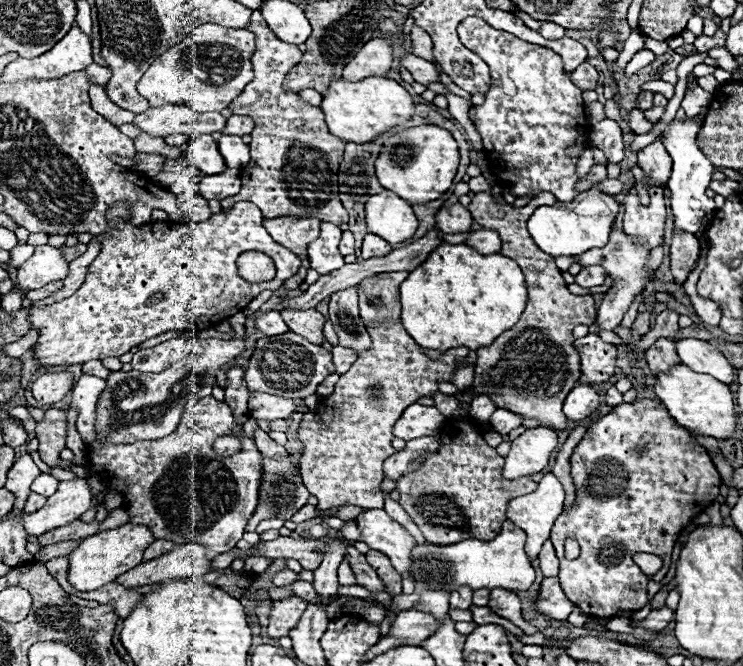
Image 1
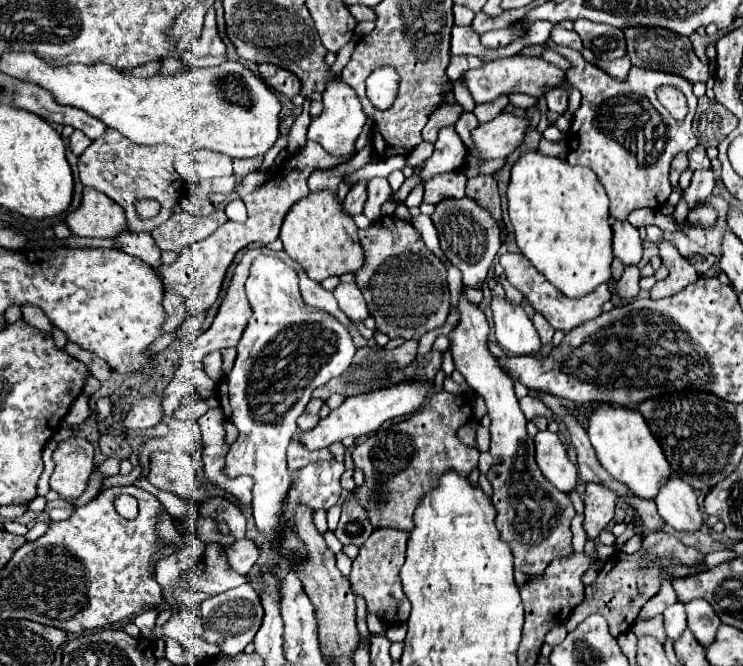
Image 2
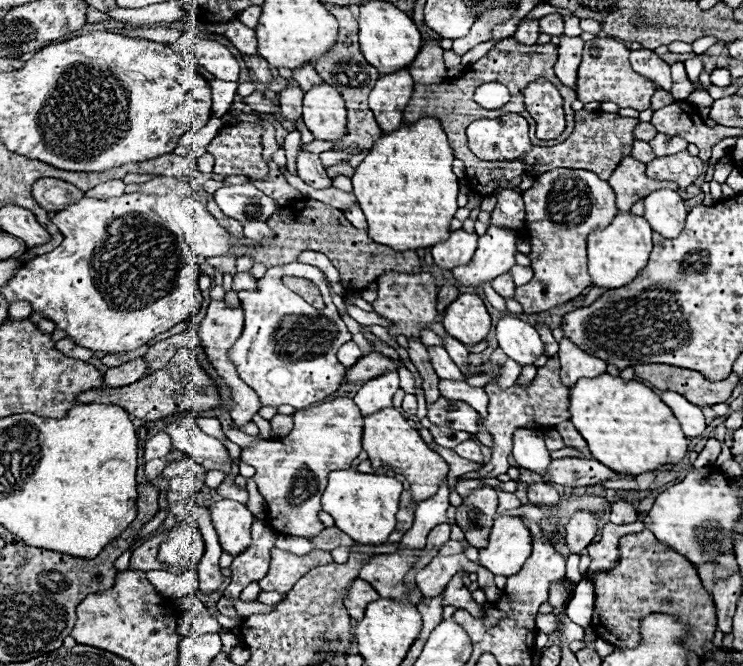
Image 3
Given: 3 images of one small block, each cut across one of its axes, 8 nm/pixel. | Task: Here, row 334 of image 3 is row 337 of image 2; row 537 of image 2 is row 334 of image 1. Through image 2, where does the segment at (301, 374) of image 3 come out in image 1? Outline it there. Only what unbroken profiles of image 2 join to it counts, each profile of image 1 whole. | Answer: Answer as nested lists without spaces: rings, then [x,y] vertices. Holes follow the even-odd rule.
[[[278,310],[264,312],[264,314],[256,320],[256,328],[258,328],[264,336],[278,336],[278,334],[288,332],[288,326],[286,326],[286,322],[280,318],[280,312],[278,312]]]

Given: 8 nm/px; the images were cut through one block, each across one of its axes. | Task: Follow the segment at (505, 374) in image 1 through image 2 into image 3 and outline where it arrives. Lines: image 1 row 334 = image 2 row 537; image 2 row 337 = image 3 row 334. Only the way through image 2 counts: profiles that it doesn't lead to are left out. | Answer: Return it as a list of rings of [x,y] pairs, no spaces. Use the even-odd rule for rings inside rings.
[[[460,294],[442,314],[446,332],[462,344],[478,344],[490,332],[490,314],[478,294]]]

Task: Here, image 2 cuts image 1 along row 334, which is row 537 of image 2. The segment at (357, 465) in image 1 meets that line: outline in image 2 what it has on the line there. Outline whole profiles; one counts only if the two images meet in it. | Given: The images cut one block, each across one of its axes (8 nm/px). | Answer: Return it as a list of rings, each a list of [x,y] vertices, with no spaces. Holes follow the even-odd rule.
[[[392,528],[374,530],[372,536],[360,546],[360,554],[356,556],[348,578],[352,592],[366,600],[366,610],[376,614],[388,626],[404,624],[410,614],[410,602],[402,592],[402,582],[400,582],[400,568],[406,558],[406,542],[408,542],[408,532]]]

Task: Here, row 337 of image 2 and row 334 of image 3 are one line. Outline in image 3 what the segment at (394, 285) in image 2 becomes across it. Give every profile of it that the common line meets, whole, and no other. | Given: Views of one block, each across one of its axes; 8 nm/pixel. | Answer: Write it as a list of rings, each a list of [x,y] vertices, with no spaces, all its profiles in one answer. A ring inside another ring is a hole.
[[[386,272],[384,276],[378,276],[378,298],[372,302],[374,312],[378,316],[388,318],[394,326],[388,328],[388,334],[396,338],[398,334],[406,336],[406,340],[420,340],[420,332],[426,330],[432,322],[438,322],[438,310],[436,310],[436,294],[438,288],[434,284],[434,276],[430,272],[422,272],[416,276],[400,276],[398,272]]]

